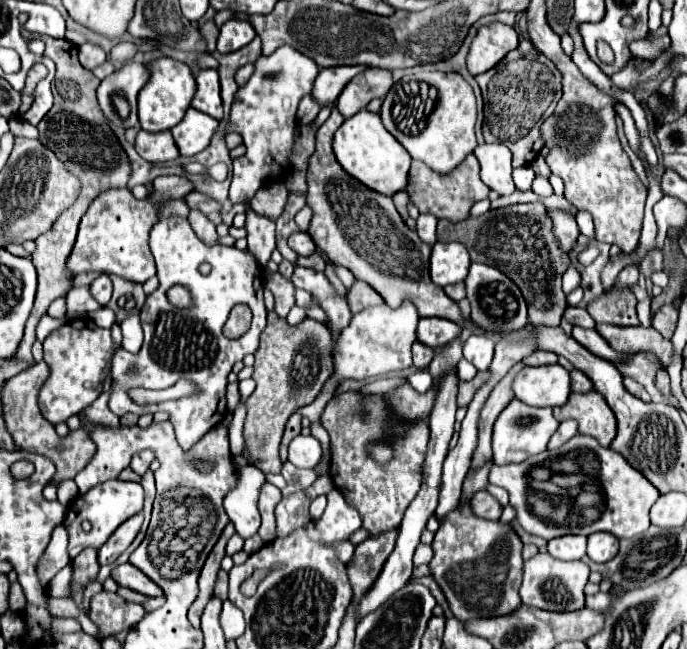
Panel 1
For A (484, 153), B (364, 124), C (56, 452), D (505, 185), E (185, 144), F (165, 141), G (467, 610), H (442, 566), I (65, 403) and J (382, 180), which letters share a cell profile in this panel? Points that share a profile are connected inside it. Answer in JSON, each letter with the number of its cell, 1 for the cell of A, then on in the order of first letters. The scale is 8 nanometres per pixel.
{"A":1,"B":2,"C":3,"D":1,"E":4,"F":5,"G":6,"H":6,"I":7,"J":2}

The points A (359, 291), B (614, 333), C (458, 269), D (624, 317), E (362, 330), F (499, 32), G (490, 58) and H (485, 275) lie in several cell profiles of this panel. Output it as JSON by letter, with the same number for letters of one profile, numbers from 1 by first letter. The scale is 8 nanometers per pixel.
{"A":1,"B":2,"C":3,"D":4,"E":5,"F":6,"G":6,"H":7}

